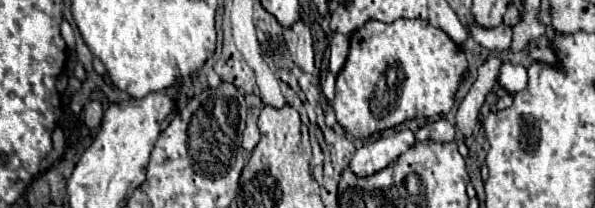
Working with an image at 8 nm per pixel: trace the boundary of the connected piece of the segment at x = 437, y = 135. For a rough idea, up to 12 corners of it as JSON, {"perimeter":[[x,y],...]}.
{"perimeter":[[448,120],[424,124],[416,140],[438,144],[454,140],[454,126]]}

